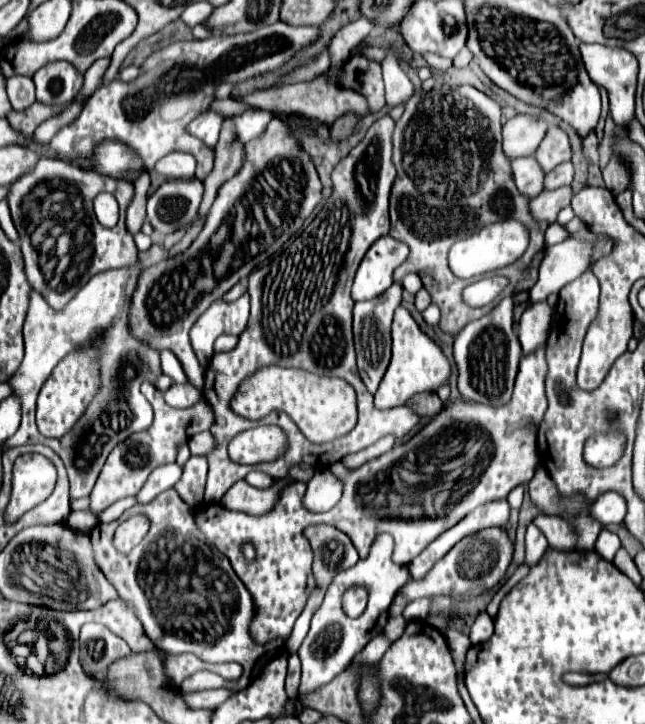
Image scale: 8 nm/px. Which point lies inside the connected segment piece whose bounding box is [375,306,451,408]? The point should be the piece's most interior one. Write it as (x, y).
(417, 365)

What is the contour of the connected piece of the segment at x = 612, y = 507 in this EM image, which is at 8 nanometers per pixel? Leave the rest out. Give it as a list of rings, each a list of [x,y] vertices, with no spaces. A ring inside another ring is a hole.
[[[605,492],[599,500],[591,506],[591,514],[603,524],[621,524],[627,514],[627,500],[617,492]]]

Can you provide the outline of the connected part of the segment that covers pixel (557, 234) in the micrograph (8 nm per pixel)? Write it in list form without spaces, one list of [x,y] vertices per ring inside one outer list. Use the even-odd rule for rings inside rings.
[[[555,222],[547,228],[545,232],[545,245],[552,246],[562,242],[568,237],[569,233],[558,222]]]

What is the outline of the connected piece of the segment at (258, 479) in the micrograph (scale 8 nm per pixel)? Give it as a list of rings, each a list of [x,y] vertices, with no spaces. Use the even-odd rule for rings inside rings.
[[[253,470],[253,472],[249,472],[249,474],[245,476],[245,482],[247,482],[247,484],[251,484],[251,486],[265,488],[267,484],[273,484],[273,478],[269,478],[269,476],[267,476],[267,474],[263,474],[263,472]]]

